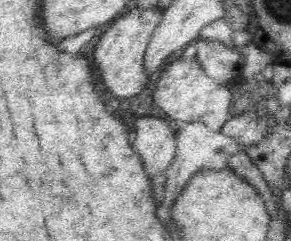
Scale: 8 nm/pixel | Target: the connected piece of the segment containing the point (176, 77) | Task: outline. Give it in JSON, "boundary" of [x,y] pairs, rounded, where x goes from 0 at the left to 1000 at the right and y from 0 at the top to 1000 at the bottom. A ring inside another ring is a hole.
{"boundary":[[[629,232],[574,261],[567,290],[550,299],[526,386],[526,427],[615,510],[698,506],[718,535],[746,544],[790,490],[801,444],[794,357],[711,315],[674,237]]]}

